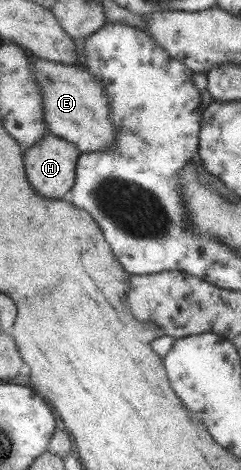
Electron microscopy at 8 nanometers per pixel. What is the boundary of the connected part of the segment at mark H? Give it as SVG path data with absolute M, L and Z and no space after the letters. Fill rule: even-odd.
M45 132L39 141L33 142L33 145L22 152L24 173L30 187L33 187L35 193L39 193L43 197L62 200L74 185L76 161L80 154L80 151L73 144Z

